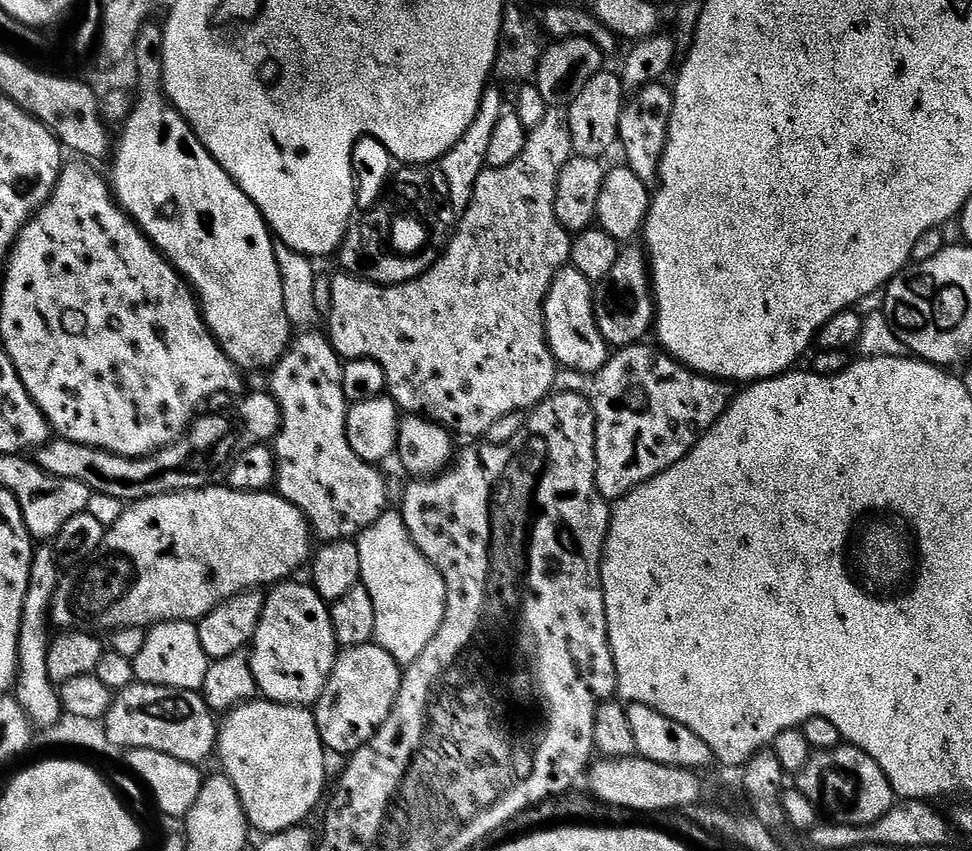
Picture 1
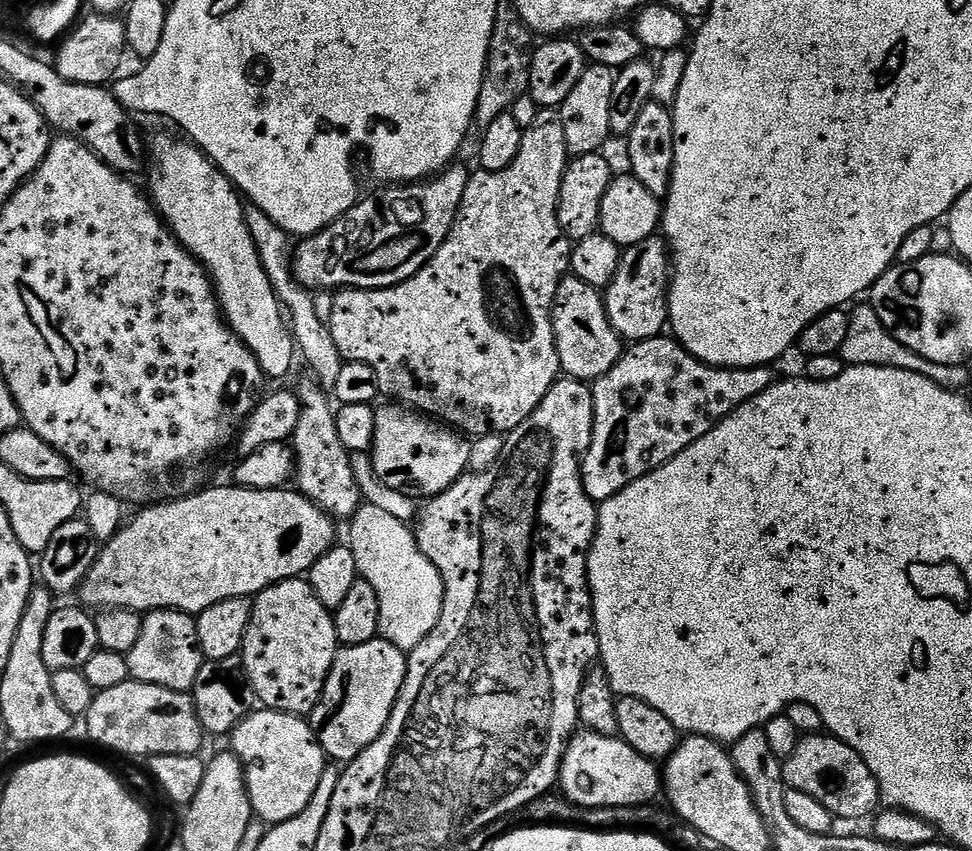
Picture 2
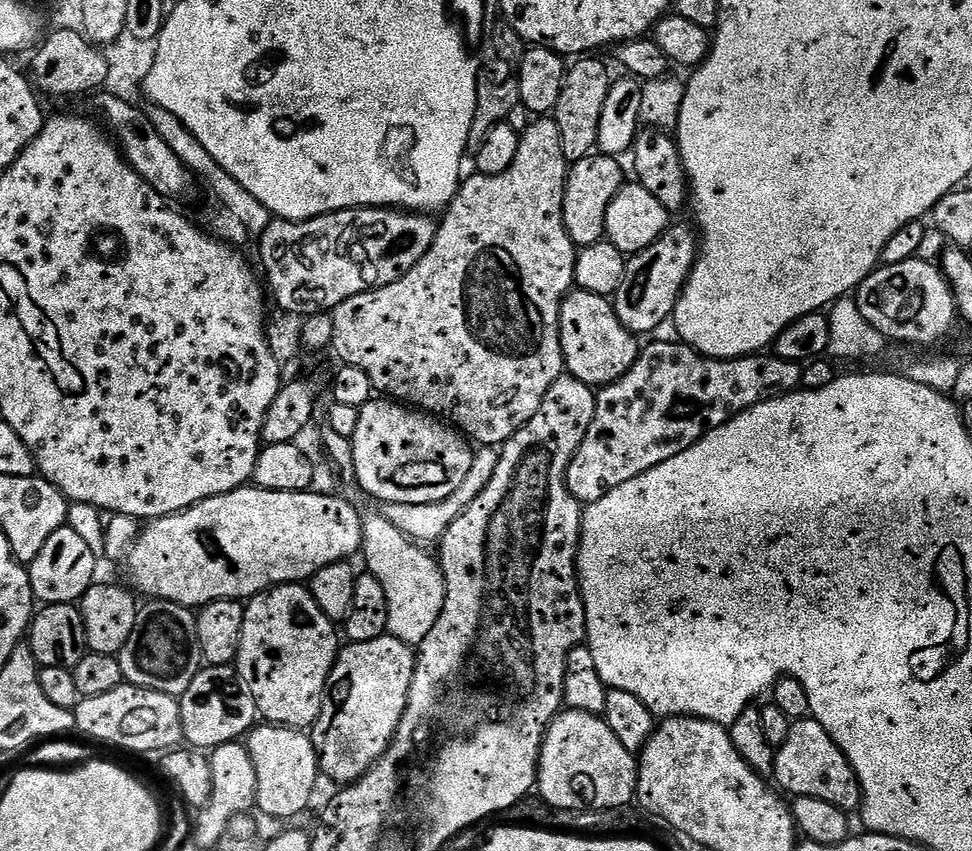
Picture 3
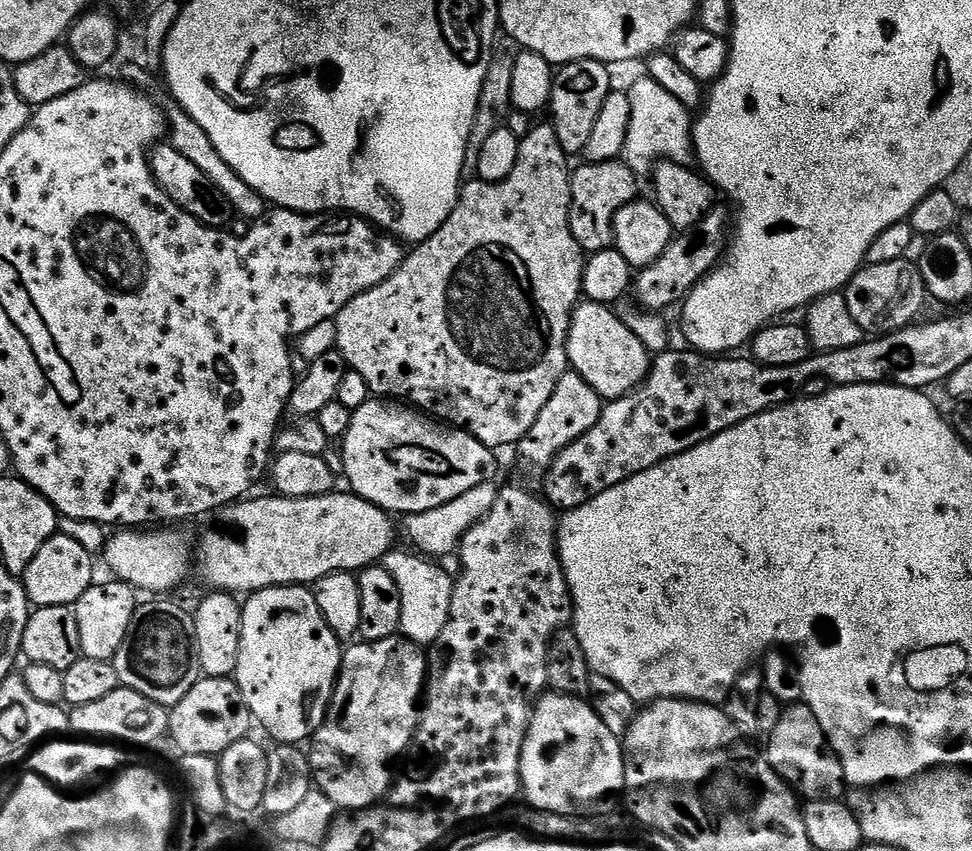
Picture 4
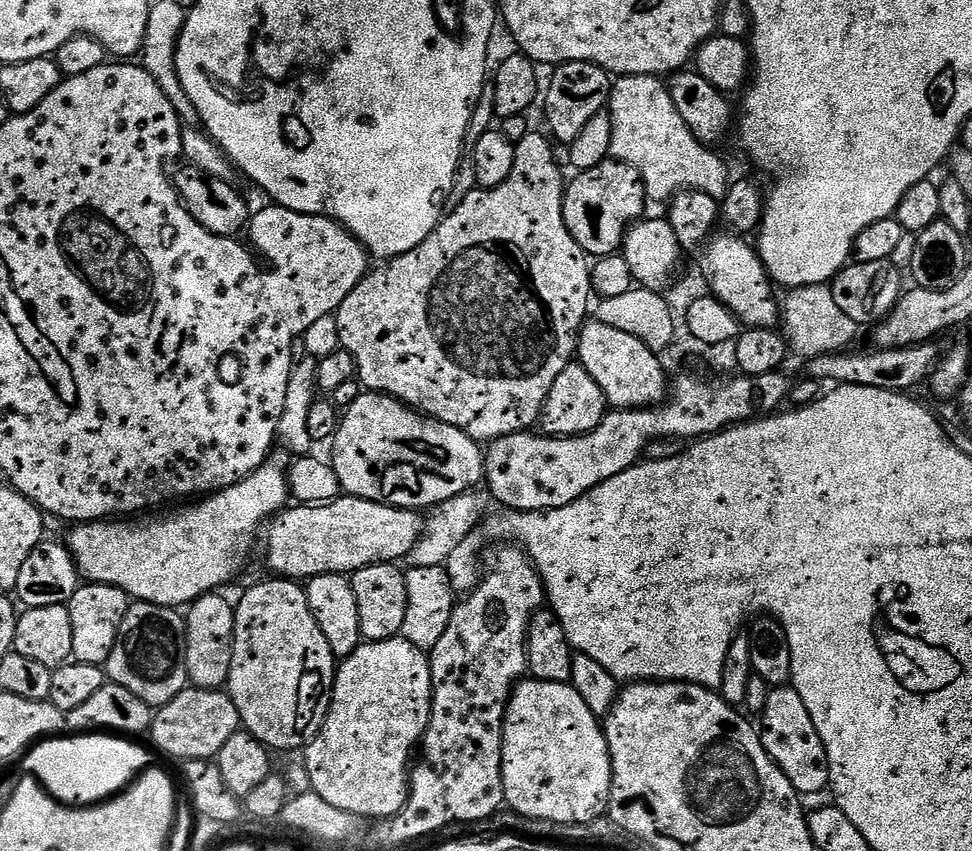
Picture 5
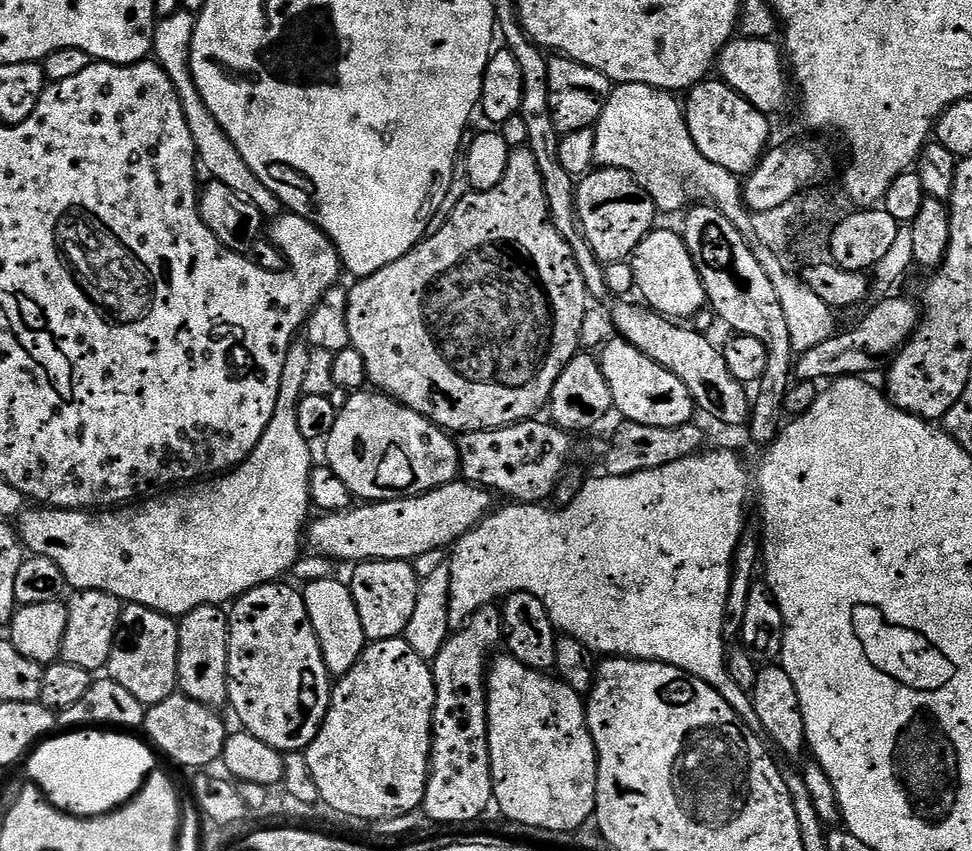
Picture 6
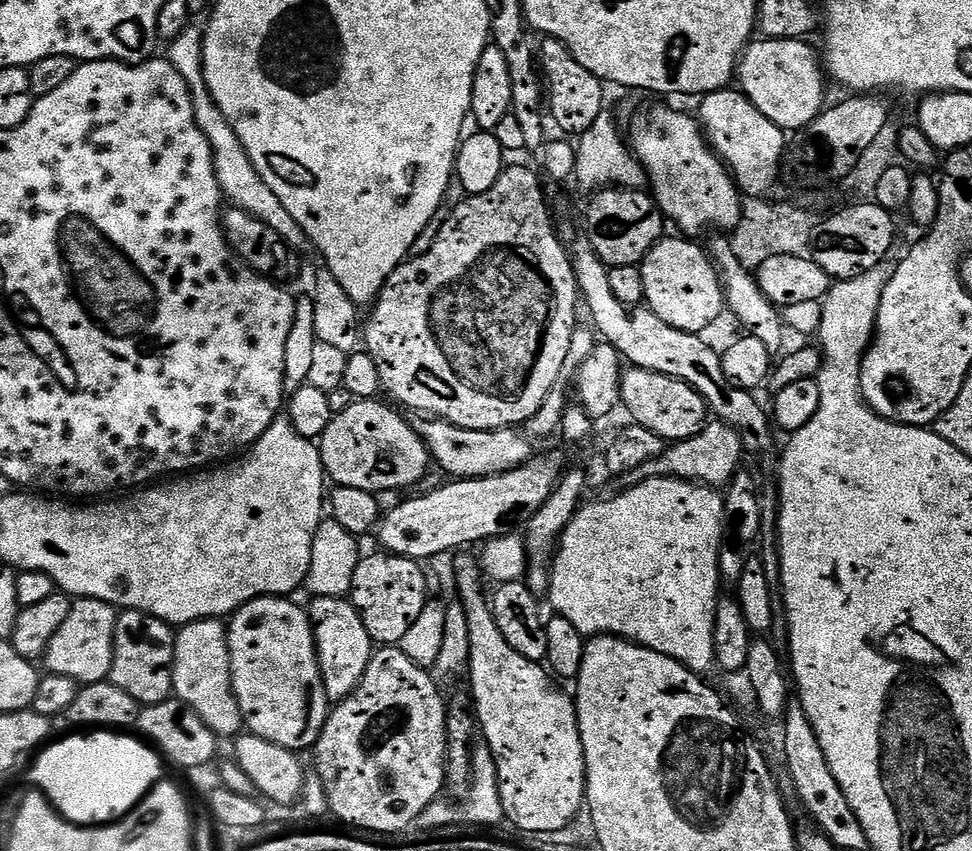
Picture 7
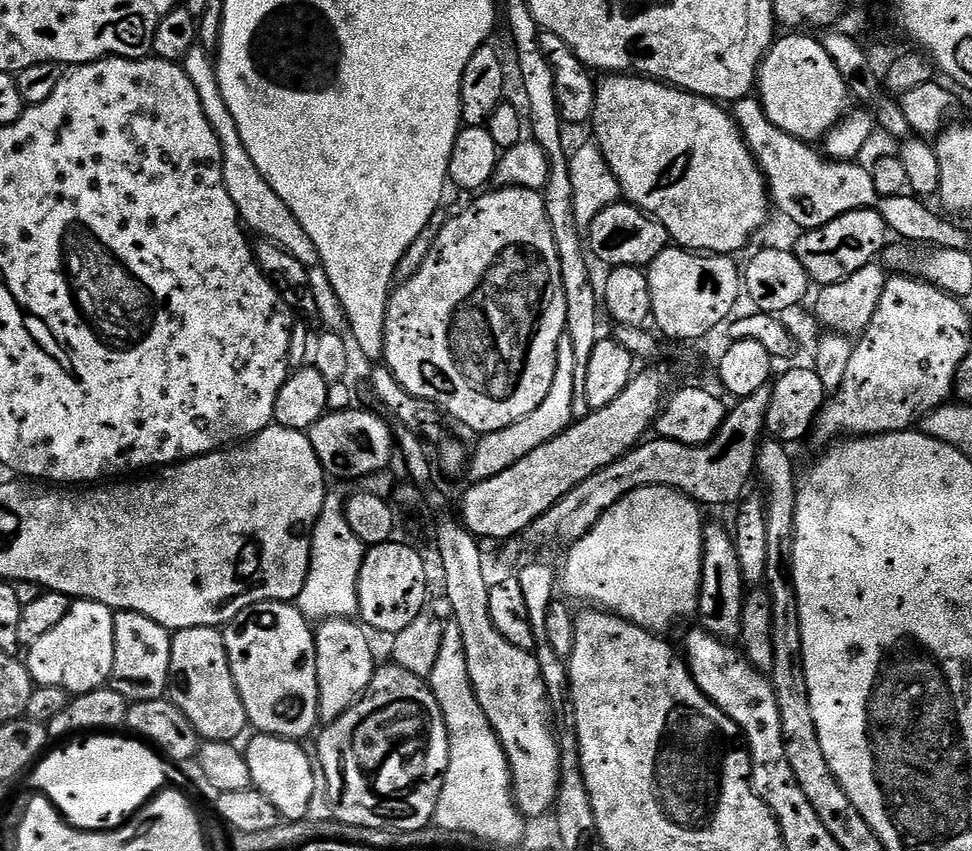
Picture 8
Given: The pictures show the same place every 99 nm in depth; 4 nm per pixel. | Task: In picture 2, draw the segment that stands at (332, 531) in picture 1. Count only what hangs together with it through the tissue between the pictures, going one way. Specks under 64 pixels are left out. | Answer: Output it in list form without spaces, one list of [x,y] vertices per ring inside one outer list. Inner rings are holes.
[[[315,379],[312,380],[304,380],[298,387],[300,417],[290,441],[296,454],[294,484],[300,495],[314,502],[329,516],[350,518],[362,503],[358,482],[354,482],[350,453],[342,446],[342,438],[338,438],[333,401],[329,393]]]

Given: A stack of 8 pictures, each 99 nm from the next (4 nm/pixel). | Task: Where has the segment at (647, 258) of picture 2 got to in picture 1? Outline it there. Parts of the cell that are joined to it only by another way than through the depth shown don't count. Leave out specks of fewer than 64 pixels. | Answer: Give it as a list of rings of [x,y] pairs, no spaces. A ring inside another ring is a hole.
[[[636,246],[621,247],[614,270],[610,270],[608,279],[595,285],[592,298],[598,330],[602,330],[602,338],[616,350],[641,343],[647,337],[644,335],[653,331],[656,322],[656,297],[652,294],[648,257],[643,247],[632,247]]]

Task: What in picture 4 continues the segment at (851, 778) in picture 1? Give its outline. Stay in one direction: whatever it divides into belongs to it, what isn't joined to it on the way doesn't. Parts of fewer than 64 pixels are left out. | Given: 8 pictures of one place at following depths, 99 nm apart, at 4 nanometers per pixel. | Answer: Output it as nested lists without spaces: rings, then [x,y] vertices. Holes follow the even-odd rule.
[[[808,704],[787,705],[778,718],[778,726],[767,733],[766,740],[770,766],[792,787],[797,797],[804,800],[839,800],[845,795],[842,762],[830,746],[822,726],[818,726],[818,718],[814,718],[814,710],[810,710]]]

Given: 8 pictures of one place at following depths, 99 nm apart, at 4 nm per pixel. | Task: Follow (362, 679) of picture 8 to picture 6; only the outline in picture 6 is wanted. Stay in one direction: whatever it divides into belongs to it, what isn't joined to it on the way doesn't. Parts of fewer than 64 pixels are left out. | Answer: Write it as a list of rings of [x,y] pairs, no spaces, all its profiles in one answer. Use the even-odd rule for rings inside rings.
[[[336,579],[310,580],[302,588],[304,605],[314,634],[320,643],[329,677],[332,678],[339,678],[348,673],[356,665],[366,647],[362,618],[358,618],[358,606],[354,606],[351,587],[345,581],[343,584]]]

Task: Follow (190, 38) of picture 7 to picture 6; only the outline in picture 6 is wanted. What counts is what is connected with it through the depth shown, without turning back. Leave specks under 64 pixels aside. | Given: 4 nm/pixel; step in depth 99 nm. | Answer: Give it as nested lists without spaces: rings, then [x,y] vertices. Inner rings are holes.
[[[181,10],[163,17],[157,23],[152,43],[155,63],[163,68],[164,73],[170,78],[170,82],[176,87],[176,93],[182,102],[184,117],[190,126],[190,134],[194,138],[199,167],[203,171],[205,168],[211,179],[230,186],[230,190],[235,190],[238,194],[242,194],[245,200],[258,206],[258,210],[264,213],[265,217],[279,217],[282,212],[280,199],[261,182],[258,174],[254,174],[254,170],[250,170],[250,166],[246,166],[246,158],[242,158],[242,154],[238,154],[234,142],[230,142],[226,130],[222,130],[222,126],[218,126],[214,114],[210,114],[206,102],[202,102],[202,94],[198,94],[198,86],[194,82],[192,73],[192,39],[196,29],[196,18],[197,13]]]

